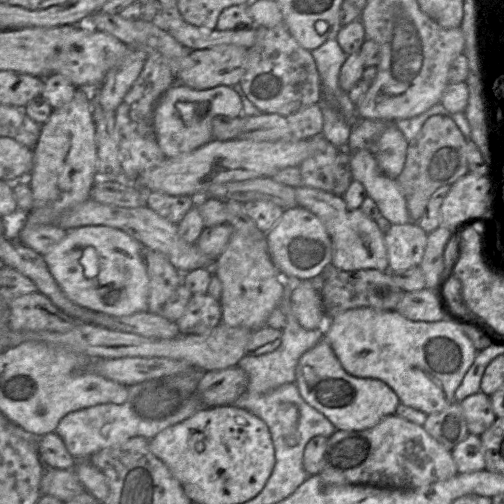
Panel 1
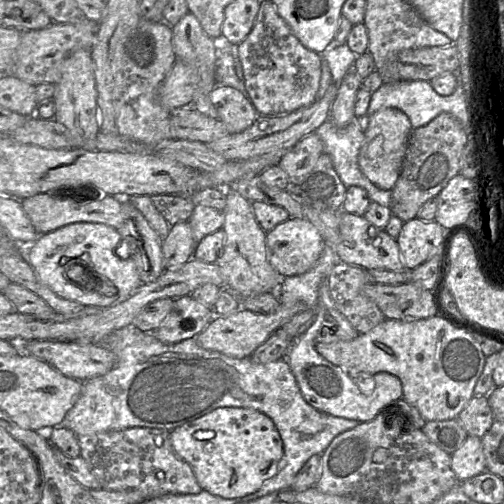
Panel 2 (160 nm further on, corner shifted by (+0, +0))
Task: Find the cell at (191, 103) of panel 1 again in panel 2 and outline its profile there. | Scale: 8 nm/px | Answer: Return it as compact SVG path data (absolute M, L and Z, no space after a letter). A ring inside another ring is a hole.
M217 85L209 98L217 110L218 119L224 122L229 134L243 132L258 115L248 96L236 88Z

